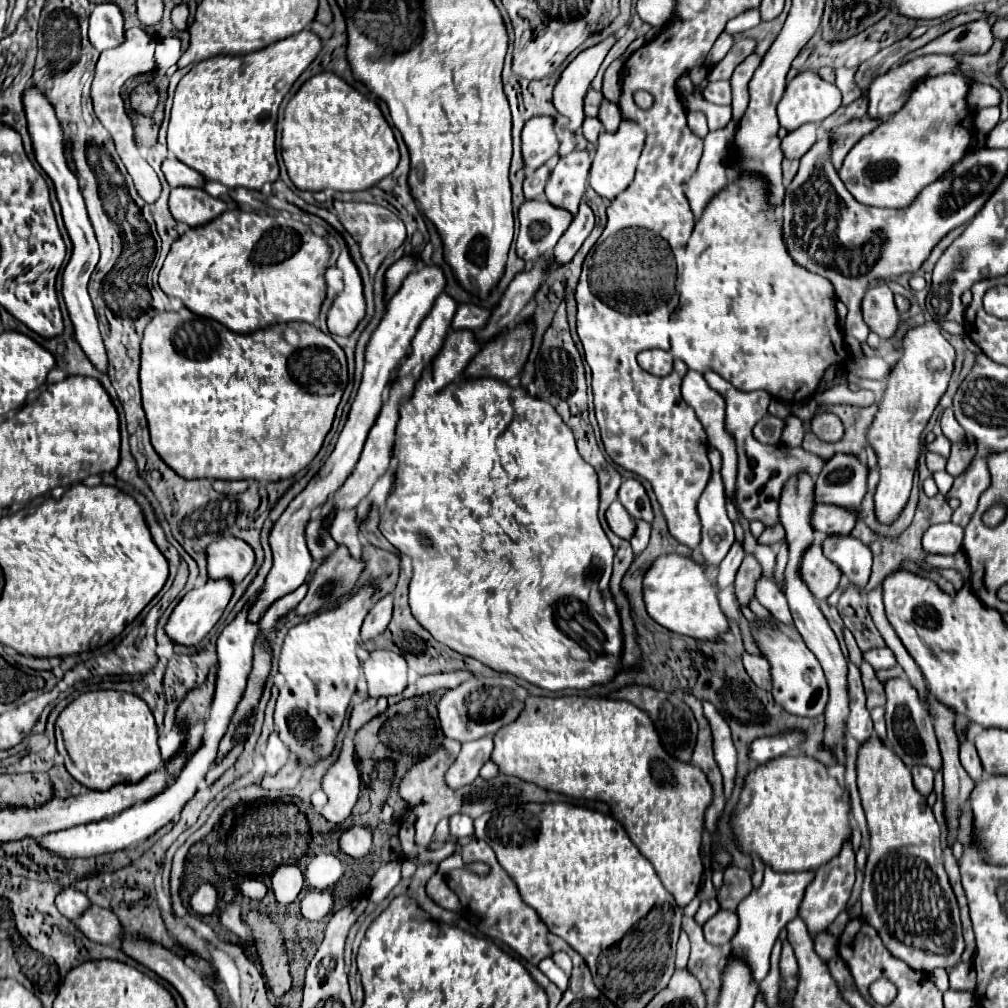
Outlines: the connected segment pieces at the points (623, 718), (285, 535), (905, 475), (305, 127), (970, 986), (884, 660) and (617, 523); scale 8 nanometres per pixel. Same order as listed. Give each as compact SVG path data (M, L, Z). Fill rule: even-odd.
M589 696L527 698L519 718L499 728L493 742L491 762L497 764L501 774L533 782L545 790L561 792L571 798L607 802L611 806L611 816L623 824L631 842L653 864L677 906L684 908L699 892L704 872L700 855L701 830L703 812L711 802L711 784L697 766L679 764L659 748L659 734L645 712L625 700Z
M427 264L421 270L411 272L403 280L401 288L391 296L391 300L387 304L387 312L385 312L381 324L377 326L377 330L373 332L369 344L367 344L363 380L361 380L357 398L351 406L349 418L347 418L347 422L345 422L345 426L339 434L335 450L331 452L331 456L327 458L323 468L307 484L307 488L301 494L297 494L297 498L289 504L289 508L281 514L281 518L275 522L275 526L271 530L269 544L271 544L271 550L273 550L273 568L267 574L267 580L261 586L261 590L255 594L255 598L251 602L251 608L247 610L247 620L251 624L259 622L263 618L263 614L273 606L273 602L277 602L281 596L291 594L309 576L309 572L313 568L313 558L311 558L311 552L307 548L307 542L305 542L307 522L309 522L313 510L321 508L327 502L327 498L343 486L343 482L349 476L349 470L355 468L355 464L359 460L359 454L363 450L367 432L371 430L371 424L375 422L375 416L379 414L379 408L383 404L383 392L387 388L387 382L389 382L391 374L395 372L395 368L407 356L409 344L411 344L421 320L427 316L427 312L431 310L431 304L443 292L443 288L445 288L445 276L443 276L441 268L437 268L433 264Z
M925 322L909 328L909 332L903 336L901 358L891 366L891 372L885 378L887 388L877 400L879 410L867 430L867 444L875 450L879 460L879 472L881 472L875 490L875 516L881 524L887 526L901 516L909 500L919 452L932 451L946 458L951 452L952 444L944 435L939 435L939 443L932 443L932 449L921 441L921 432L925 430L953 372L955 350L943 338L941 328L943 326L937 322Z
M321 72L309 78L297 94L289 100L283 118L283 140L281 140L281 156L287 166L287 174L291 182L299 190L339 190L339 192L357 192L375 186L379 180L389 176L399 164L399 148L393 136L391 126L383 118L377 102L361 96L353 86L349 86L343 78L333 72Z
M959 962L949 970L949 982L953 990L975 990L975 970L971 962Z
M877 648L877 650L869 650L863 652L863 660L869 662L873 666L873 670L881 670L881 668L891 668L895 666L895 656L889 648Z
M615 502L611 504L611 508L607 510L607 522L609 522L609 528L619 536L619 538L625 538L625 540L631 540L633 534L635 534L635 520L631 520L631 516L627 514L627 510L623 508L623 504Z

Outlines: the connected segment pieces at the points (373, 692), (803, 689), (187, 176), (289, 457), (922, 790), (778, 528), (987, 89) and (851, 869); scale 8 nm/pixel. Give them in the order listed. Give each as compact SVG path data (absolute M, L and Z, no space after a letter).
M373 650L363 664L369 684L369 696L391 696L407 688L407 662L401 654L389 650Z
M765 622L763 630L755 630L755 640L759 642L759 648L763 650L765 658L771 664L771 676L773 676L773 698L791 714L805 716L805 718L817 718L823 714L823 708L827 704L827 682L823 676L823 670L819 668L819 662L815 656L805 648L803 638L799 632L795 632L795 626L783 626L779 624L779 630L773 632L767 628Z
M169 156L165 162L163 162L163 174L169 182L169 186L193 186L193 188L203 188L205 186L205 178L195 172L193 168L185 166L183 162L179 162L175 156Z
M181 308L179 312L163 312L157 314L149 326L145 328L145 336L141 342L141 394L143 394L143 408L149 420L151 430L151 444L157 450L157 454L183 478L217 478L217 480L259 480L259 482L277 482L283 478L291 478L299 470L303 470L321 450L321 444L331 430L337 406L341 402L343 390L347 386L347 362L345 352L341 346L321 332L317 326L307 322L293 322L289 324L295 328L301 336L301 342L297 348L289 346L279 336L279 326L269 326L263 330L255 330L251 334L239 334L231 332L223 324L211 318L203 318L193 314L187 308Z
M913 766L911 774L913 774L913 784L915 784L917 792L921 796L929 796L933 792L933 772L931 772L931 768Z
M773 524L773 526L769 526L769 528L763 530L763 534L757 538L757 542L771 546L771 544L777 544L779 540L783 540L783 538L785 538L783 526L781 524Z
M975 84L969 92L969 104L971 108L987 108L987 106L999 106L1001 104L1001 92L993 88L991 84Z
M849 838L843 842L843 850L815 872L815 880L805 890L803 902L799 906L799 918L807 924L811 938L815 938L819 932L827 932L829 924L847 906L853 882L855 882L855 852L853 852L853 844Z

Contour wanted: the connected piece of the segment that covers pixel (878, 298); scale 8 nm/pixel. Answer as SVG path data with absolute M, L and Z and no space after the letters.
M875 286L873 290L865 292L863 318L867 326L881 338L889 338L895 334L899 312L893 304L893 292L887 286Z

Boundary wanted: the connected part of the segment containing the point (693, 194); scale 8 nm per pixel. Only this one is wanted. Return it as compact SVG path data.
M737 124L721 128L719 132L709 132L705 138L705 152L699 162L699 168L691 182L687 184L687 198L691 210L697 218L701 218L709 200L727 186L727 152L731 148L731 140L735 136Z

